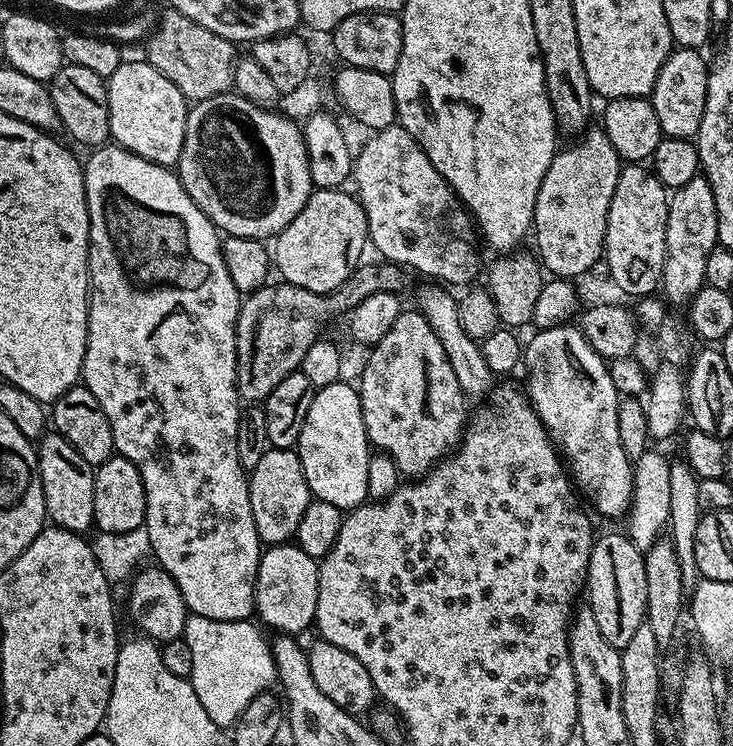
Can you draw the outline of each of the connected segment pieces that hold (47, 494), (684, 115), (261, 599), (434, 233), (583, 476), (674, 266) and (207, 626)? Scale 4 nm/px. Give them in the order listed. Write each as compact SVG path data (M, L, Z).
M55 430L45 431L35 445L35 450L36 465L42 478L44 510L47 519L55 527L69 528L72 532L81 534L87 533L87 528L91 529L94 524L94 482L96 481L96 474L93 465L88 464L86 458L82 458L82 454L78 454L78 450L74 450L74 446L70 446L70 442L66 442L66 438L59 436Z
M677 47L658 70L658 78L652 87L651 101L654 114L658 114L660 131L665 137L687 140L695 137L706 110L706 98L710 87L708 64L695 48Z
M295 543L279 544L267 549L260 557L260 568L256 571L255 611L272 628L280 628L284 634L300 634L303 628L311 629L316 619L316 607L320 590L320 564L317 557L303 552Z
M381 128L373 136L354 160L355 191L368 219L371 247L376 247L385 261L417 268L428 276L424 278L448 286L471 285L480 272L481 244L472 213L405 128Z
M540 330L536 336L536 368L528 376L527 395L532 401L540 421L548 429L553 444L562 453L567 471L583 499L593 504L604 516L620 516L632 507L633 461L628 459L626 450L618 438L619 400L616 387L606 360L575 331L560 333L560 330Z
M697 174L686 186L675 189L669 199L666 258L663 260L660 283L663 299L669 305L687 305L705 287L706 258L710 250L717 247L716 240L717 210L713 191L710 190L708 180L702 174Z
M189 615L184 623L184 635L182 639L186 646L190 646L192 655L191 682L194 686L194 694L198 694L198 702L210 714L210 722L225 730L231 729L239 720L242 710L253 697L260 691L269 687L268 683L276 680L276 663L270 659L269 649L260 641L260 632L252 625L251 619L247 620L211 620L201 616Z

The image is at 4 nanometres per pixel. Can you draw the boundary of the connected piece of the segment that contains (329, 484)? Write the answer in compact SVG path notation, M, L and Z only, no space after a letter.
M337 382L315 389L306 422L302 422L304 433L300 436L298 451L309 493L315 499L330 502L330 506L351 510L360 507L369 499L370 441L364 425L359 391L353 385L351 388L344 383Z

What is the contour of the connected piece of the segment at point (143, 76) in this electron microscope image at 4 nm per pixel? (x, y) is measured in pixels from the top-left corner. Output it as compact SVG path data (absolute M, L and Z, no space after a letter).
M143 59L140 60L132 60L129 64L128 61L121 62L118 70L114 70L114 74L107 77L111 139L119 147L130 150L155 164L179 165L186 134L189 101L184 99L182 90L178 90L178 86L174 86L174 82L170 82L170 78L166 78L166 74L159 72L153 64L149 64Z

